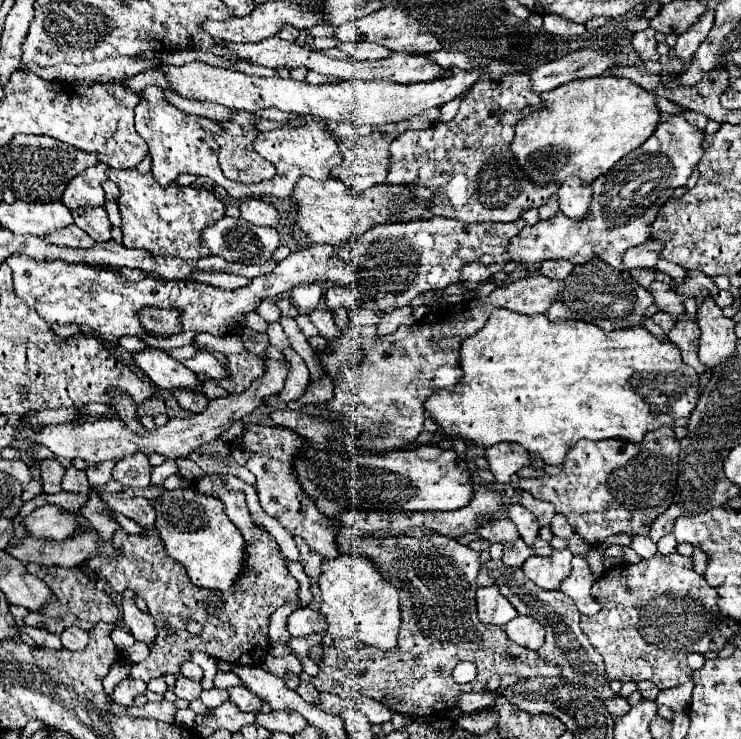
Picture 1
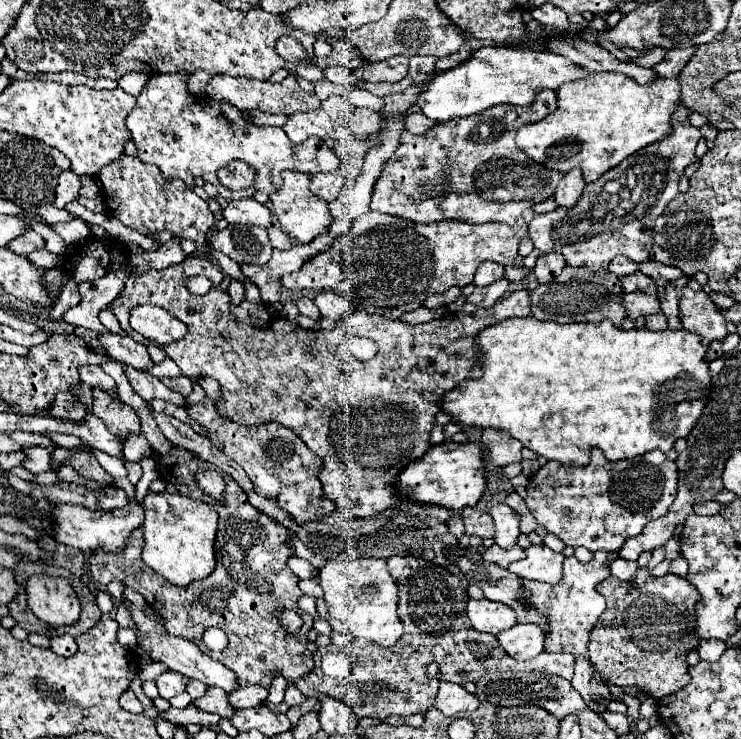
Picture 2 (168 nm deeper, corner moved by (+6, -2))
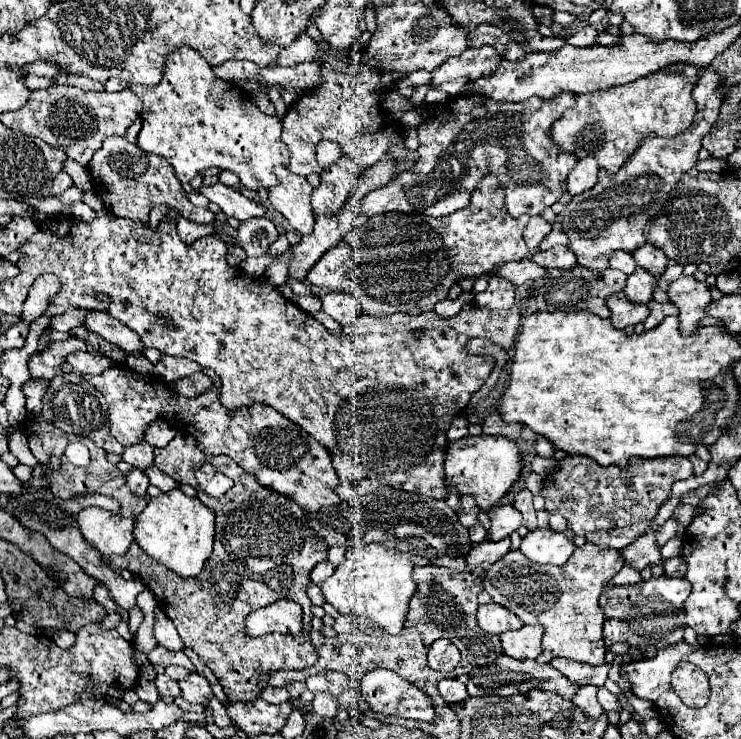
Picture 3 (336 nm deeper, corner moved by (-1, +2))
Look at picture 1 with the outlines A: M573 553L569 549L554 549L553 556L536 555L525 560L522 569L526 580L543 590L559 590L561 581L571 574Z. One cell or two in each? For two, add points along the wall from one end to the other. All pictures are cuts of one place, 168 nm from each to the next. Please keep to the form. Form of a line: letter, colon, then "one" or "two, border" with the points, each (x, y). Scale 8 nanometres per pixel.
A: one

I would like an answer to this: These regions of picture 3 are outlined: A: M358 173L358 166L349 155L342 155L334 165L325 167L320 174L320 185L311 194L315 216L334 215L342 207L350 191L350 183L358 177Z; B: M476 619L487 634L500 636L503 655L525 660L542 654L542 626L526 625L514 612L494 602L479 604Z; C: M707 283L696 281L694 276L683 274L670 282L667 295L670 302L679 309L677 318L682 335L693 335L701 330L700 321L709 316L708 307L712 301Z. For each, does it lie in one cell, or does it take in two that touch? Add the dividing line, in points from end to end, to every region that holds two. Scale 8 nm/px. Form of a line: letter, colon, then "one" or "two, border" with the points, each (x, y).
A: one
B: two, border (525, 624), (515, 629), (505, 630), (499, 635)
C: one

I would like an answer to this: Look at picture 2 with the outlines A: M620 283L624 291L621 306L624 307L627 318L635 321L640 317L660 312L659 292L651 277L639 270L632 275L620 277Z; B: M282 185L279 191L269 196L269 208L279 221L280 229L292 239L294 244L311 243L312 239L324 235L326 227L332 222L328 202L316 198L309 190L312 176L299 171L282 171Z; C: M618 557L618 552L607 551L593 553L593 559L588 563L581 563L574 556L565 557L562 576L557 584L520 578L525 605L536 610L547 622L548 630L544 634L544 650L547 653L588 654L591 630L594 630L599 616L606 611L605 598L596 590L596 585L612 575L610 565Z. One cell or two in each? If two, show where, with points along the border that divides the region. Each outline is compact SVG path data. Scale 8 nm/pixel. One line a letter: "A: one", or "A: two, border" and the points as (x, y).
A: two, border (624, 293), (639, 291), (657, 294)
B: one
C: one

